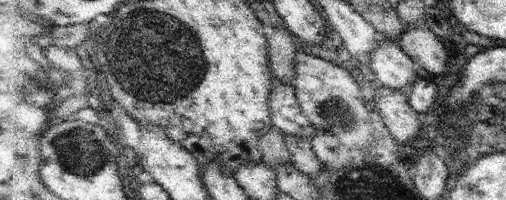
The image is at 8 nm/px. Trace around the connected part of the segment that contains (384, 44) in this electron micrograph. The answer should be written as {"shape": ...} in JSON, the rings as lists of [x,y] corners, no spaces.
{"shape":[[[381,36],[381,46],[372,53],[370,63],[378,80],[392,90],[406,90],[418,80],[414,68],[415,60],[405,51],[401,43]]]}

